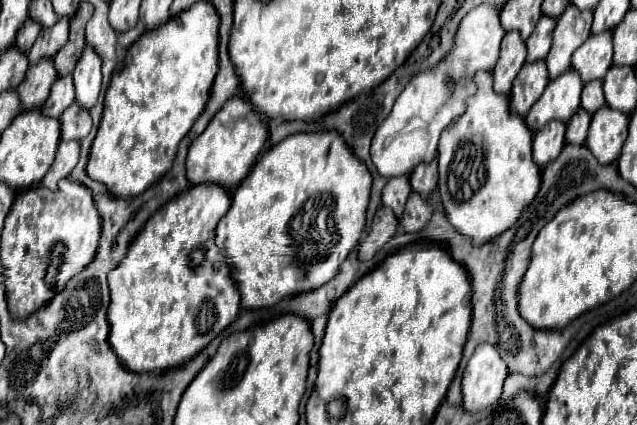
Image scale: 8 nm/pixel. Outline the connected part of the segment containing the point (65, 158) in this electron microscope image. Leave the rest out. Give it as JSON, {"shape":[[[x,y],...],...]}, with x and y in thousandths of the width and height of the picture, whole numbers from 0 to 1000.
{"shape":[[[96,332],[93,351],[89,351],[89,369],[83,384],[83,398],[77,398],[77,407],[68,416],[68,435],[89,449],[93,445],[93,426],[108,416],[108,407],[115,402],[115,393],[124,379],[124,351],[121,351],[121,332]]]}

